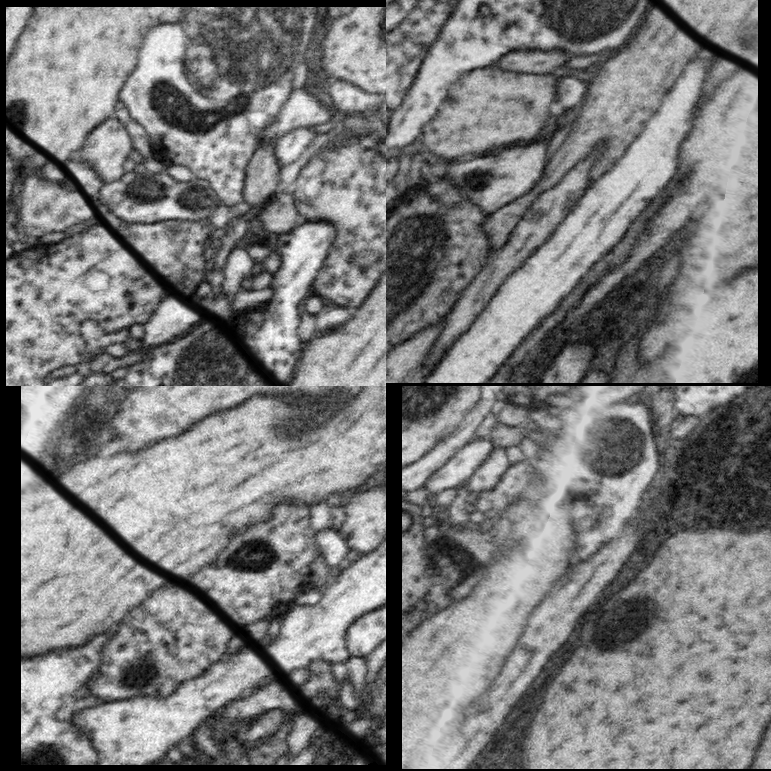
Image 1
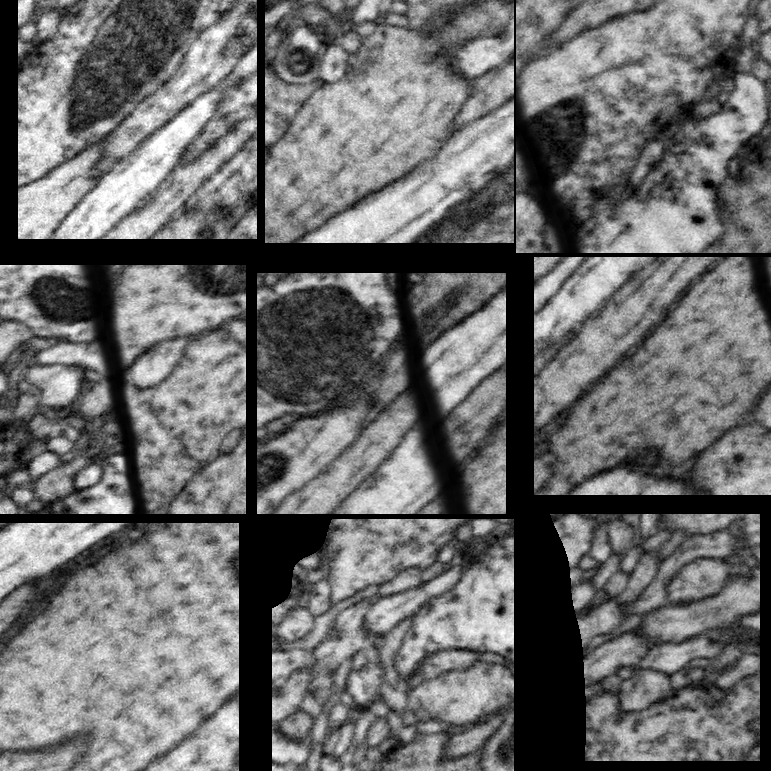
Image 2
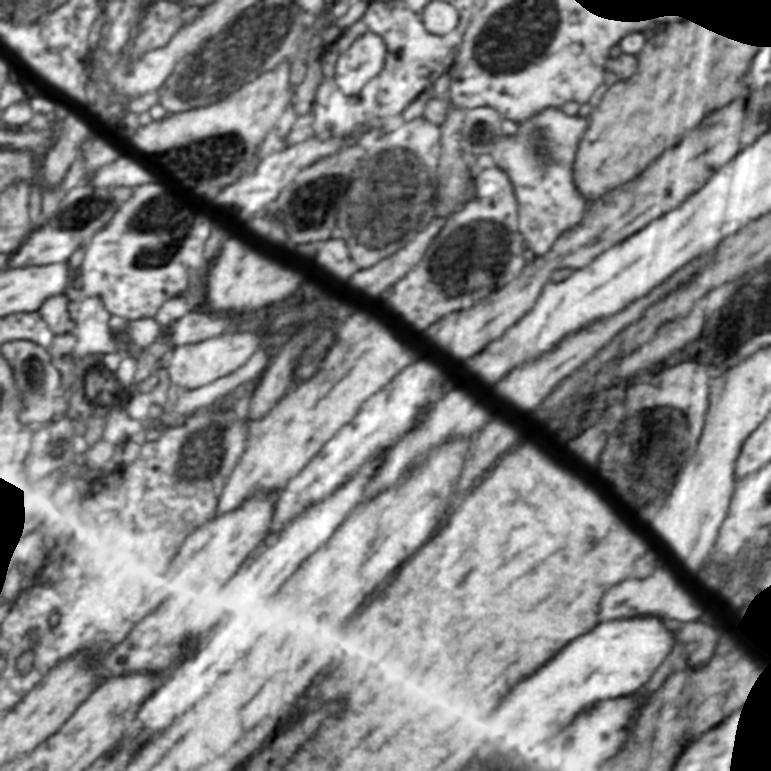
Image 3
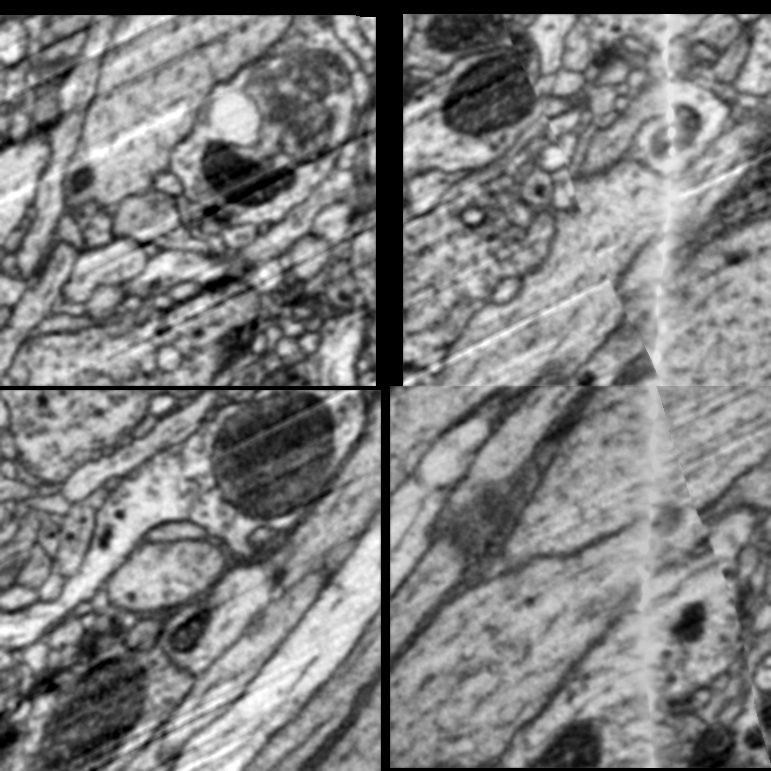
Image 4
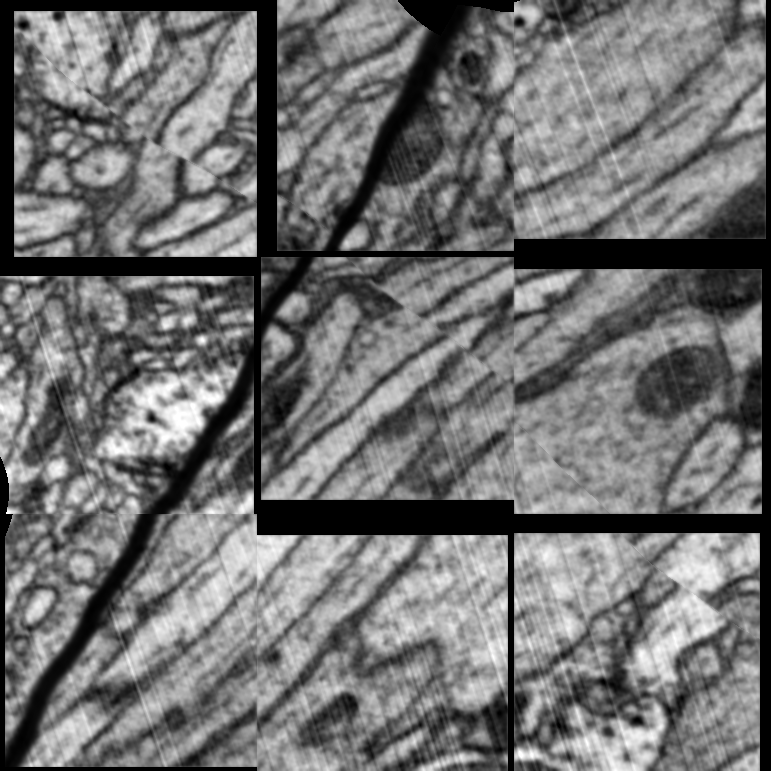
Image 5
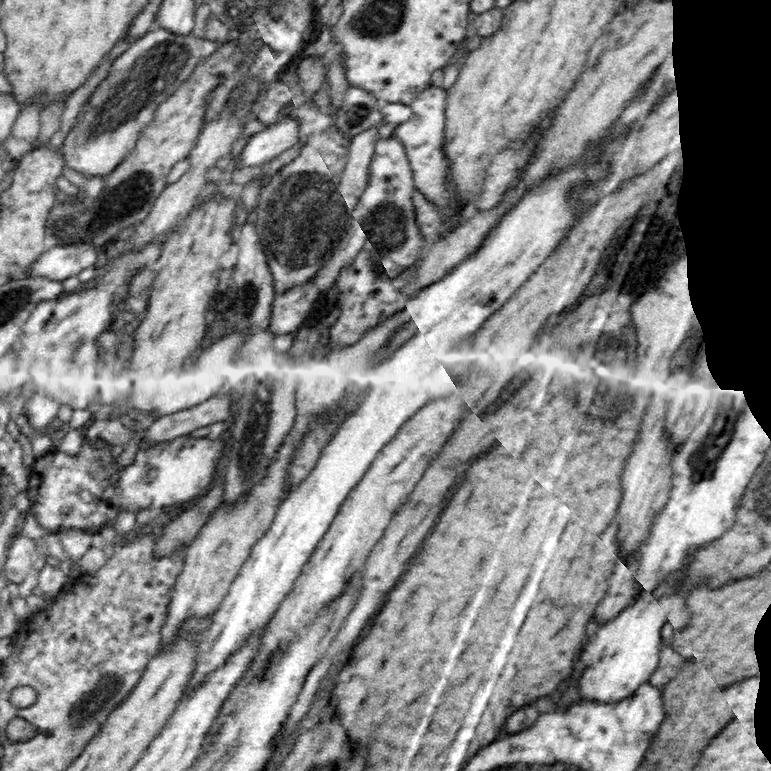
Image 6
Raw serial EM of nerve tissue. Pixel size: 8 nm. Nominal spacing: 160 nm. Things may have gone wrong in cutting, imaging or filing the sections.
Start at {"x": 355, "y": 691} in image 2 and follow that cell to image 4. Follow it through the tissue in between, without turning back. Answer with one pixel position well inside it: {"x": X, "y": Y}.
{"x": 76, "y": 537}

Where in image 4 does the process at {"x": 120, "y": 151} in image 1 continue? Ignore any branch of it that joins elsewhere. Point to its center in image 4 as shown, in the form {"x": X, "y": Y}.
{"x": 152, "y": 219}

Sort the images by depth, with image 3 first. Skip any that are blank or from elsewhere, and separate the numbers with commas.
3, 6, 5, 2, 4, 1

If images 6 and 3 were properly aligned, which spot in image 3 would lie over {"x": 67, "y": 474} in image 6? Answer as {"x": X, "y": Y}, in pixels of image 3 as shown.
{"x": 118, "y": 368}

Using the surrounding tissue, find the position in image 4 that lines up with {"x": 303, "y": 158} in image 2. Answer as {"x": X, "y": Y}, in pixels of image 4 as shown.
{"x": 542, "y": 284}

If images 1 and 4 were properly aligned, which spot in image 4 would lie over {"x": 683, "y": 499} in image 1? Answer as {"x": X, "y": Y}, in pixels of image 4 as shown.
{"x": 739, "y": 172}

